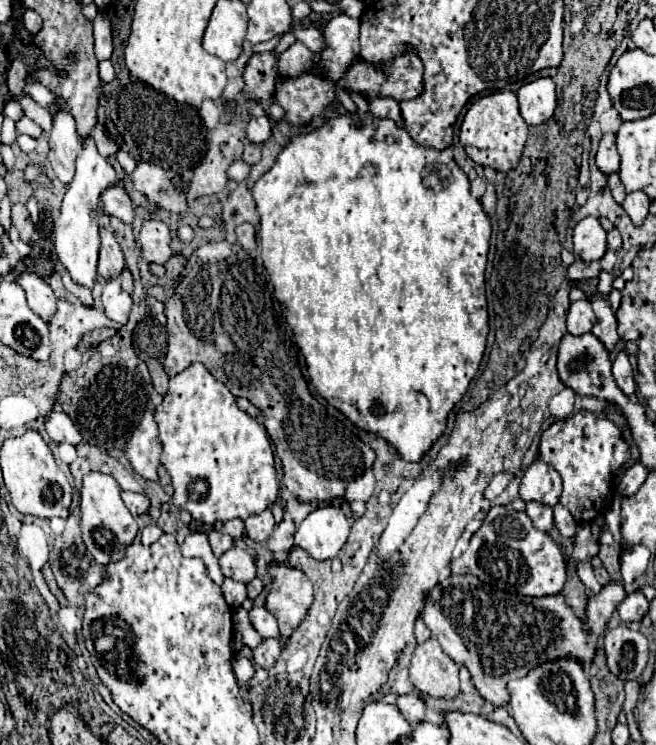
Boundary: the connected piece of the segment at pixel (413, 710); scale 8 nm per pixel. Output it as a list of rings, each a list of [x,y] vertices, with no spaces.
[[[402,694],[396,700],[396,706],[400,710],[400,714],[408,720],[410,726],[416,726],[418,722],[424,720],[424,702],[420,700],[420,696],[416,694]]]

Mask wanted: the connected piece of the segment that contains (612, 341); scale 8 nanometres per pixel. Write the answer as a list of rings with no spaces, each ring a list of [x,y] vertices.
[[[594,298],[592,306],[594,306],[594,312],[598,316],[598,322],[592,328],[592,334],[604,344],[604,348],[608,352],[612,352],[614,346],[616,346],[616,342],[618,342],[614,312],[612,312],[610,304],[606,302],[606,298]]]

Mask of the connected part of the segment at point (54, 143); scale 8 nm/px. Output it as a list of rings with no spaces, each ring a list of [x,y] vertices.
[[[64,110],[56,112],[48,144],[50,144],[50,150],[48,150],[50,166],[54,168],[56,176],[62,182],[70,182],[74,176],[74,160],[82,148],[74,118],[70,112],[64,112]]]

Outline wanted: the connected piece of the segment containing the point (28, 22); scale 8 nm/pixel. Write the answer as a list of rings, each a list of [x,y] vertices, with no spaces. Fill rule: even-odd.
[[[26,8],[26,10],[24,10],[24,26],[26,26],[26,30],[28,30],[30,34],[36,34],[36,32],[40,32],[40,28],[42,28],[42,18],[40,18],[34,10]]]

